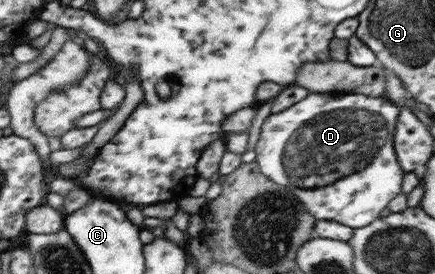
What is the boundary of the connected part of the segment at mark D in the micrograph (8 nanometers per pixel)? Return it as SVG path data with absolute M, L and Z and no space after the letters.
M309 93L303 101L291 105L277 115L269 115L263 121L254 147L255 163L261 174L297 195L297 199L301 199L301 203L305 203L305 207L309 207L309 211L317 215L317 219L335 221L351 229L368 226L379 218L379 213L387 207L387 203L400 193L404 171L397 162L393 148L397 115L400 115L400 108L389 99L373 99L365 95Z

